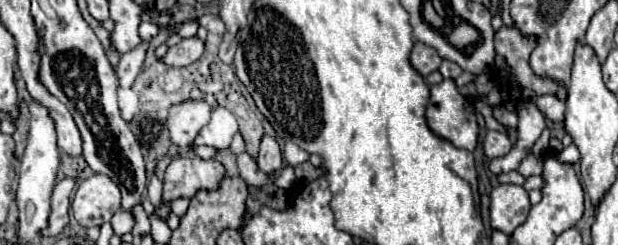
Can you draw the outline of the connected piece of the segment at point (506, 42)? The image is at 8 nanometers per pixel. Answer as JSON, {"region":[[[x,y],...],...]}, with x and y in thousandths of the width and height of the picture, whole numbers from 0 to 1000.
{"region":[[[814,102],[807,127],[801,127],[801,216],[817,241],[817,257],[827,273],[833,339],[846,363],[862,371],[866,388],[898,384],[909,412],[916,408],[917,363],[862,298],[856,265],[859,208],[869,192],[869,151],[846,143],[837,102]]]}

